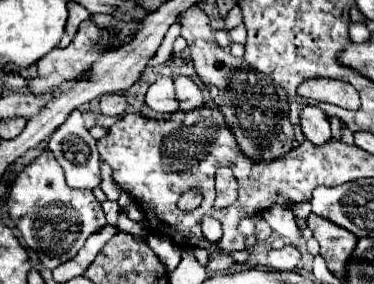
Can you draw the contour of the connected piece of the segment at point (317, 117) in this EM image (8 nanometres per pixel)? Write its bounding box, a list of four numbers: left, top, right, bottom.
[301,105,331,145]

